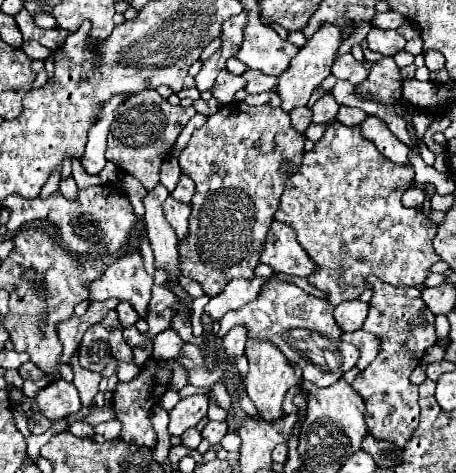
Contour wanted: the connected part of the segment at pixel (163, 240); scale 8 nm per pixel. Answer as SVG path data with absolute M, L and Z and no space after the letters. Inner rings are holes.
M156 185L152 191L146 193L142 199L146 213L144 213L144 225L146 233L154 251L154 267L164 269L168 273L166 285L178 281L180 277L180 261L178 261L178 237L174 229L168 225L162 213L162 203L168 197L168 189L164 185Z

